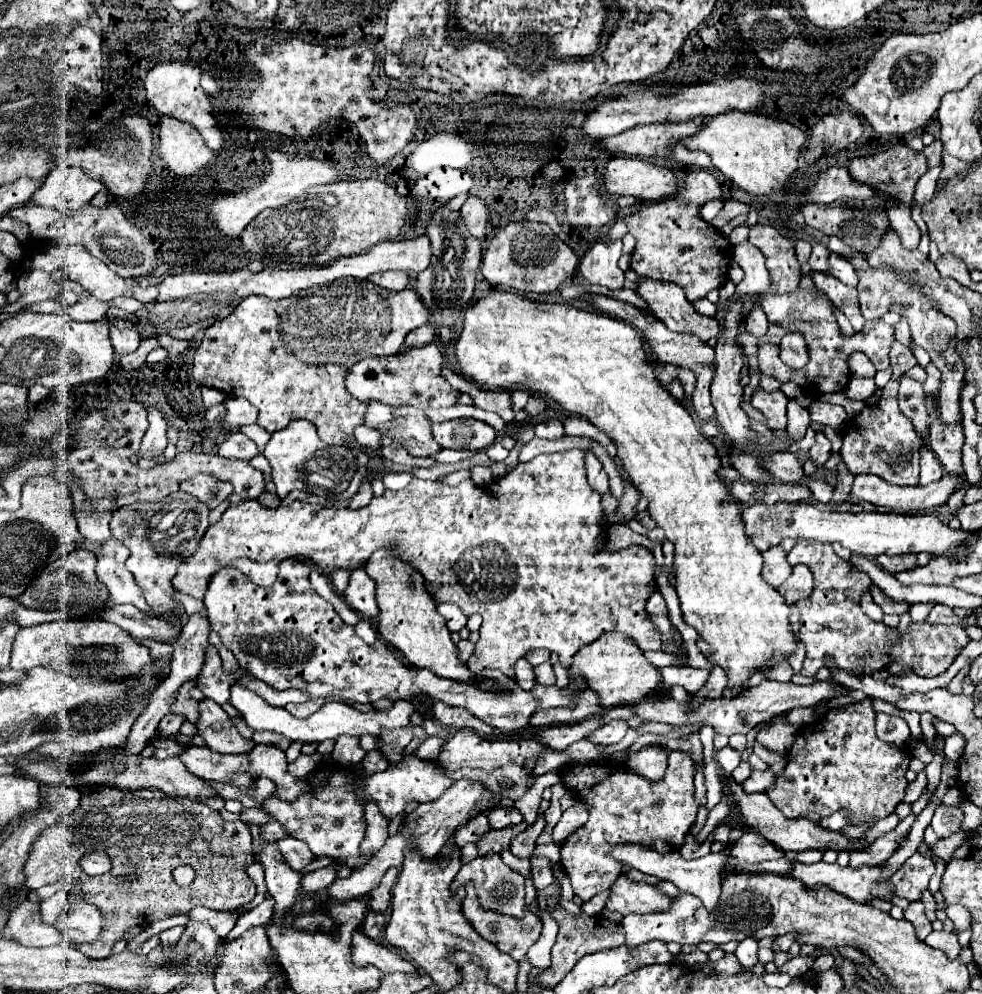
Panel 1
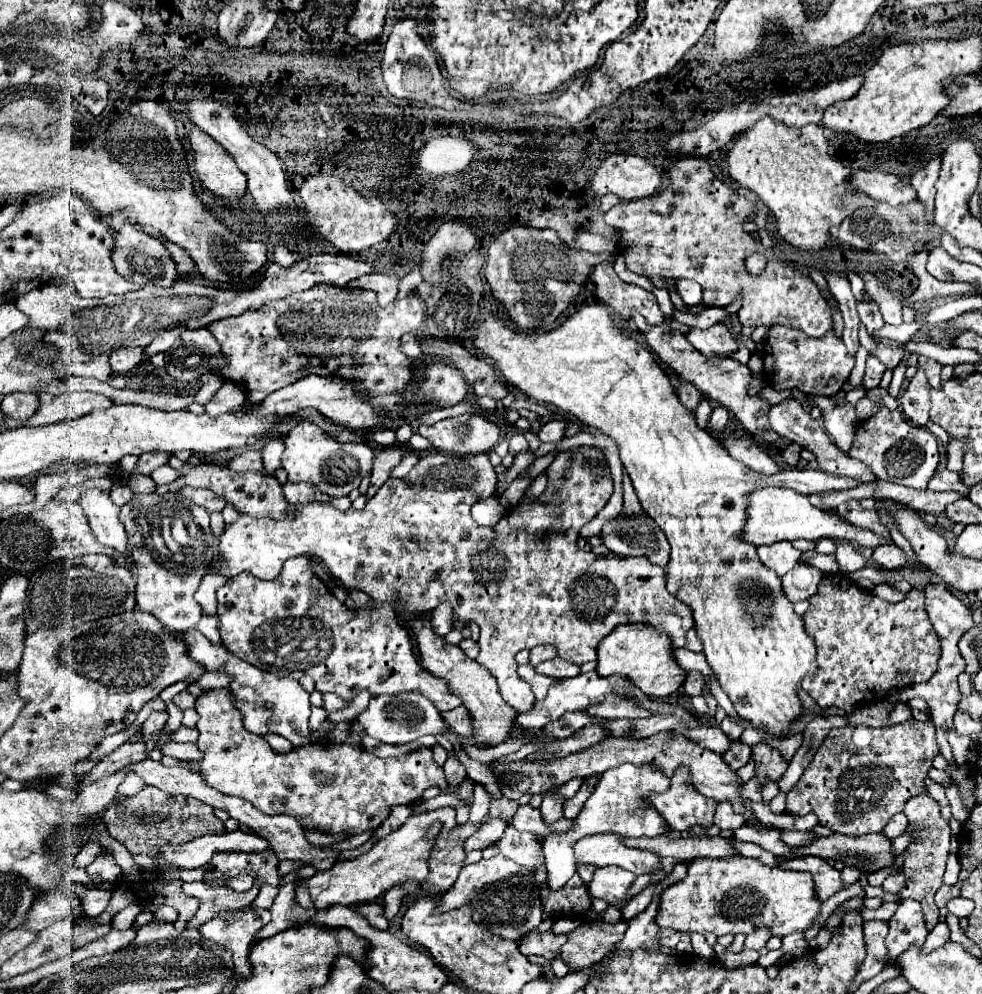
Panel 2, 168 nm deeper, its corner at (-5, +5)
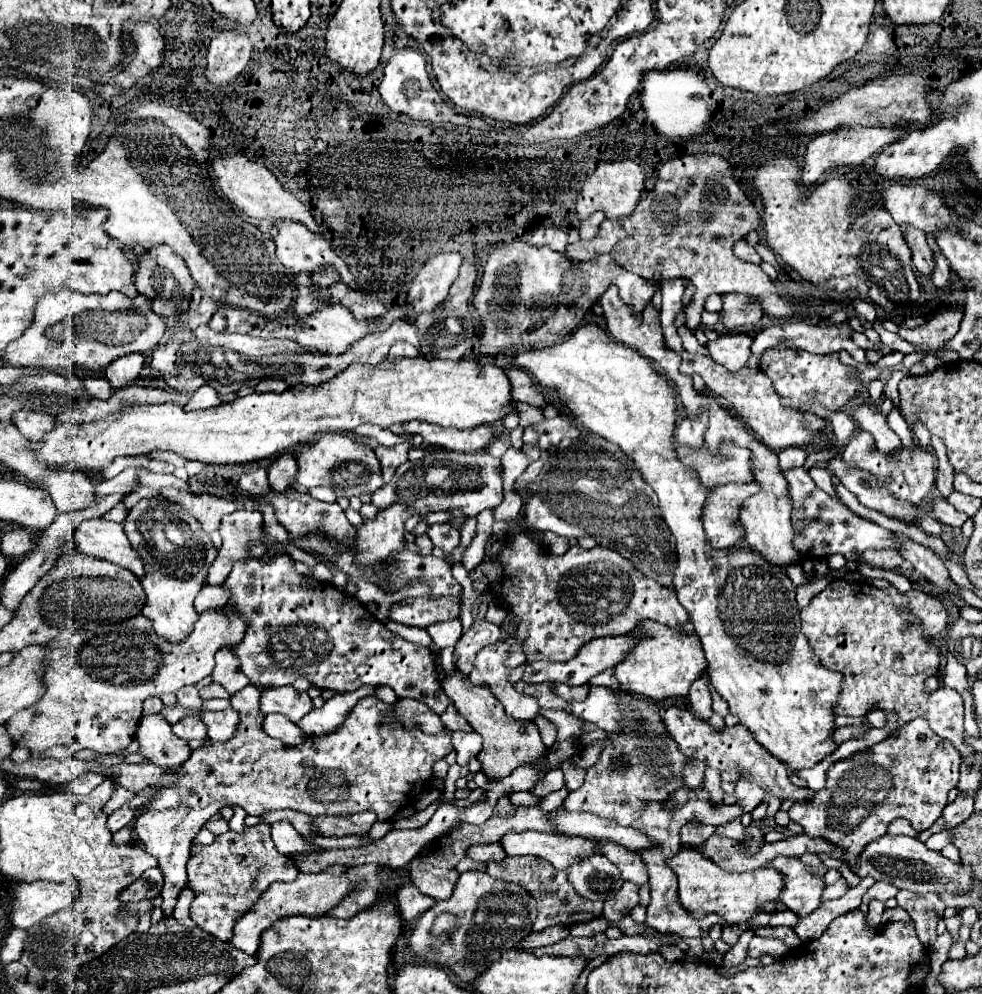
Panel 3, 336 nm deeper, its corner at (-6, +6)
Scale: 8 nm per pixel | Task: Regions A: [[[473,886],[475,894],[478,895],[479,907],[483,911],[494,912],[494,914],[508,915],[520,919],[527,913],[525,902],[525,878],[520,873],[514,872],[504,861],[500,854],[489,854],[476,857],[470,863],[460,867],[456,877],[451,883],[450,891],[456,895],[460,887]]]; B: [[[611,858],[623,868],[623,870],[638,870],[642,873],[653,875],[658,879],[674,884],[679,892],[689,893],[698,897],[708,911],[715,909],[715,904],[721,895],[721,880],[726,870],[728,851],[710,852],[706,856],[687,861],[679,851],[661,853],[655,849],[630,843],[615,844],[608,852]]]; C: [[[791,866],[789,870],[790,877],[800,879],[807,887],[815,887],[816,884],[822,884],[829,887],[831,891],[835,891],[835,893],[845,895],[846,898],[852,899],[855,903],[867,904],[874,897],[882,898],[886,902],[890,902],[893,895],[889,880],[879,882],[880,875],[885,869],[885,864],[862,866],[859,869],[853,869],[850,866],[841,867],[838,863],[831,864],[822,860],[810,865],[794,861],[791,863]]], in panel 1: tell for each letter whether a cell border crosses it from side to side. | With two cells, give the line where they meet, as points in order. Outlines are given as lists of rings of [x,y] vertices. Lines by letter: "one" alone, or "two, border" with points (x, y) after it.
A: one
B: one
C: one

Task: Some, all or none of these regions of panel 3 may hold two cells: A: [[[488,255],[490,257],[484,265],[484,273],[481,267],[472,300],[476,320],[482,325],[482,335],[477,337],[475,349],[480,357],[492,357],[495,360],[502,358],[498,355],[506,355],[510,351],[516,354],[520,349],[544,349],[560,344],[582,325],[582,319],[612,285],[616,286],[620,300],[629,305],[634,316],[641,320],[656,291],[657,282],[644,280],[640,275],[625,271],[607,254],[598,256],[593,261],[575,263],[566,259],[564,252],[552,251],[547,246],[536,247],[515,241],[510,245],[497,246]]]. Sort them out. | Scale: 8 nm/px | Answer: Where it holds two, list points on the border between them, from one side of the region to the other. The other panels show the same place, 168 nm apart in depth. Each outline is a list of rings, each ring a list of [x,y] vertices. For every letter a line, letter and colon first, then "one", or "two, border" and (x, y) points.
A: one

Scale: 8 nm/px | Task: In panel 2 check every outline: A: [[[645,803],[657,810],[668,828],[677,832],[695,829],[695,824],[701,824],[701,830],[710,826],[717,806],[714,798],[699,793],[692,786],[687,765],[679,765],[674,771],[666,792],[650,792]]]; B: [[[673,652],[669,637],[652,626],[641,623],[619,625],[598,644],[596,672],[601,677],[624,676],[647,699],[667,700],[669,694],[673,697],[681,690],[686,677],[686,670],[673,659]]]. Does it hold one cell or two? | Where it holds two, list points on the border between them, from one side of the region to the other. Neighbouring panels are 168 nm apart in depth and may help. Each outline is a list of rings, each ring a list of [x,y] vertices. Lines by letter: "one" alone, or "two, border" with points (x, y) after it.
A: one
B: one

